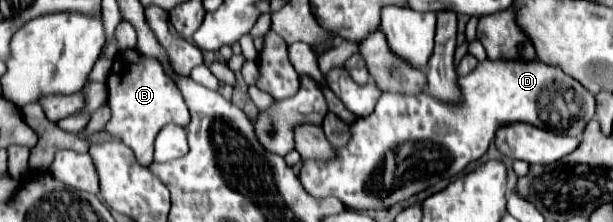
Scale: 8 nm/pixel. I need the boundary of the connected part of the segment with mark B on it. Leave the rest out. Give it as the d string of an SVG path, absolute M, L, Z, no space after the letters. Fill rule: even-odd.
M134 49L122 51L116 55L112 71L108 75L108 103L112 107L112 119L106 125L106 131L112 133L112 137L120 139L124 145L128 145L140 165L152 163L154 155L154 139L158 131L168 125L176 123L186 127L188 125L188 107L184 105L184 99L180 97L180 91L176 83L166 75L164 67L150 57L142 57Z

